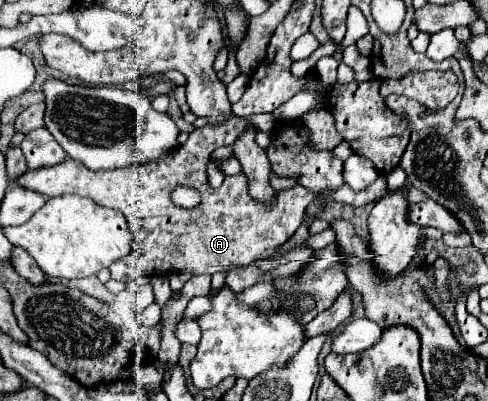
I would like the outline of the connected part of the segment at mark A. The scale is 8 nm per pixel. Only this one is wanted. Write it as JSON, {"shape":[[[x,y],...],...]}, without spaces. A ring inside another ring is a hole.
{"shape":[[[229,118],[223,124],[207,124],[189,134],[189,140],[175,148],[173,154],[163,156],[155,164],[139,164],[105,172],[91,172],[77,160],[67,158],[63,164],[51,168],[39,168],[25,172],[17,184],[31,188],[47,198],[61,194],[79,194],[103,204],[107,208],[121,210],[127,218],[133,234],[133,252],[117,260],[111,270],[115,280],[127,282],[137,276],[163,276],[177,270],[189,270],[189,274],[207,274],[229,270],[235,266],[247,266],[255,262],[265,250],[283,246],[299,228],[307,204],[315,198],[307,188],[295,184],[289,190],[277,190],[273,204],[263,204],[251,198],[249,182],[245,174],[225,176],[221,188],[213,190],[207,184],[205,164],[219,146],[233,146],[237,136],[251,126],[243,118]],[[177,186],[195,188],[201,194],[201,202],[195,208],[181,208],[171,202],[171,192]]]}

